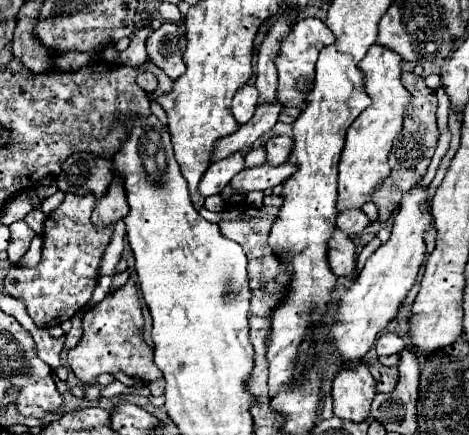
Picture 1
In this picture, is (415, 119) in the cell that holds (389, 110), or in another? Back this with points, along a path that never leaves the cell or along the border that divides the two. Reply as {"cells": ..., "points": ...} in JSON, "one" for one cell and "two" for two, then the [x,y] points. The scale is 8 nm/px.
{"cells":"two","points":[[390,153],[395,140],[397,140],[397,136],[402,133],[405,110],[408,108],[409,102],[412,102],[412,94],[402,85],[401,73]]}

